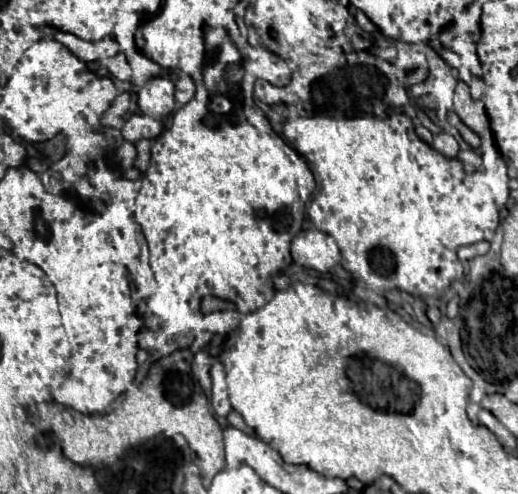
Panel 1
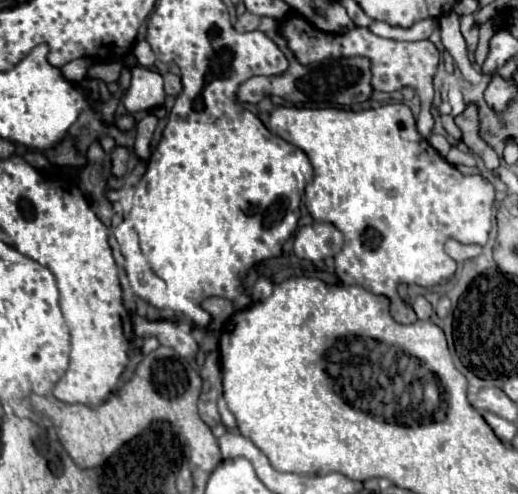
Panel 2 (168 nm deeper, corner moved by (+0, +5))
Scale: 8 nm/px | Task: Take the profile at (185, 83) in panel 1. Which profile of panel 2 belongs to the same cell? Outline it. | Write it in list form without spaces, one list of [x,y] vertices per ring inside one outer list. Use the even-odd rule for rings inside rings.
[[[164,74],[164,90],[166,90],[168,96],[178,96],[182,92],[180,76],[176,76],[176,74]]]

